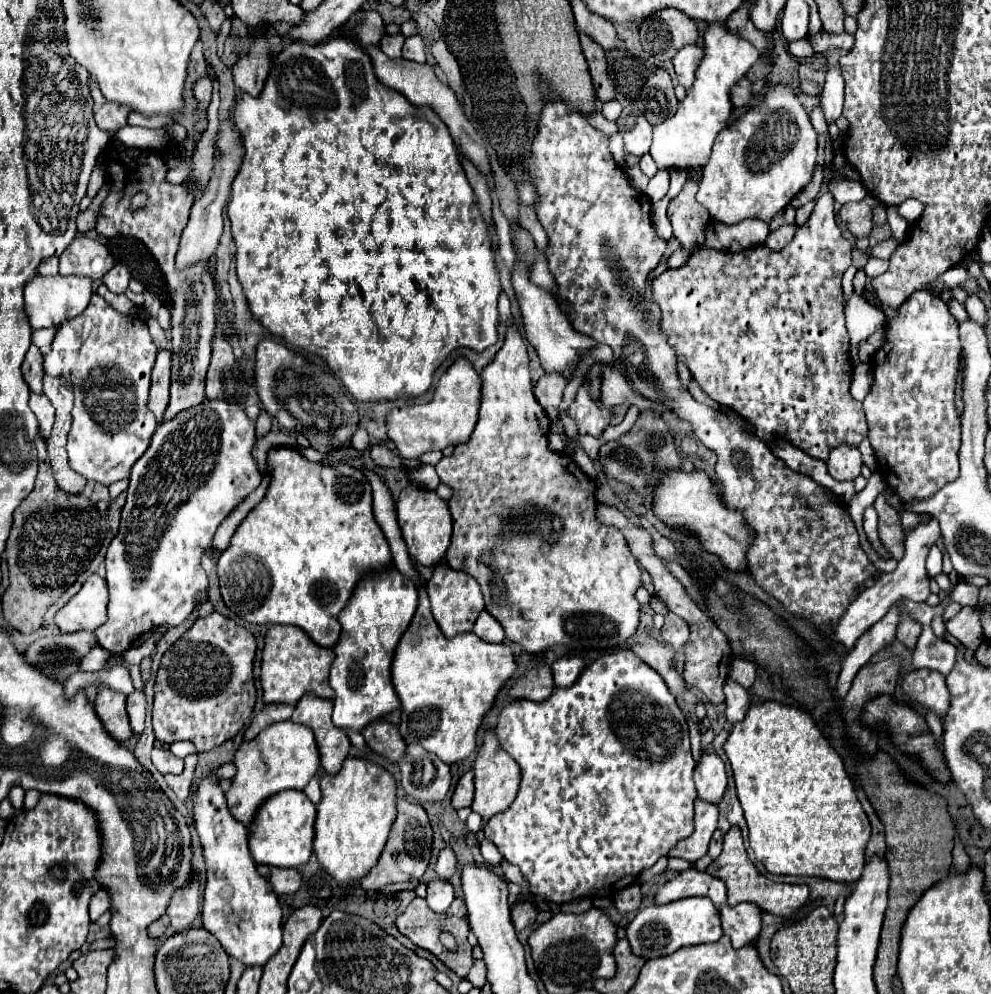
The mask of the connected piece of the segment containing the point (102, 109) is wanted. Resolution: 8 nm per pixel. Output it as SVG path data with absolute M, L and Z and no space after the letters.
M90 80L90 94L92 94L92 100L94 100L92 112L94 112L94 120L96 120L98 128L102 128L106 132L118 132L120 128L126 126L128 108L106 102L94 80Z

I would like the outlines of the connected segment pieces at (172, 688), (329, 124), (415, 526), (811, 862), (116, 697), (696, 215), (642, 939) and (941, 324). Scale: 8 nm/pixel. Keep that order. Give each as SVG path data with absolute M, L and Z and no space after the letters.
M212 612L208 618L198 618L192 628L162 656L160 670L154 686L154 708L152 724L154 734L162 744L172 744L178 740L188 740L196 746L198 752L208 752L222 742L234 738L250 718L256 704L254 688L254 656L256 656L256 638L244 626L234 624L226 616Z
M330 36L314 46L298 40L290 42L272 58L270 74L260 96L248 96L246 92L236 94L232 118L244 146L242 166L232 182L232 196L228 204L228 220L232 238L236 242L236 274L248 298L250 312L274 336L280 336L288 344L300 346L310 354L324 358L332 372L342 380L346 390L358 402L382 402L398 400L402 396L422 396L430 388L436 368L454 348L468 346L480 352L498 340L496 306L502 288L496 268L496 256L488 238L488 228L480 218L474 190L460 164L450 132L430 106L410 104L404 94L380 84L372 68L372 58L354 38Z
M408 484L398 498L396 504L396 514L398 514L398 524L402 530L402 538L408 546L408 554L412 560L416 560L422 566L434 566L438 564L448 546L450 546L450 536L452 536L452 516L448 512L448 504L436 496L434 490L418 488L416 484Z
M776 700L752 704L746 718L732 726L724 742L724 752L734 770L738 798L750 830L750 848L770 874L818 876L848 882L856 882L862 876L866 864L864 850L870 838L868 816L856 796L854 782L844 770L842 758L806 710Z
M100 688L98 698L96 698L96 714L102 726L106 728L106 732L110 732L114 740L126 742L132 736L124 694Z
M688 180L682 192L668 206L668 220L674 226L674 236L686 250L694 250L704 242L704 230L710 222L706 208L696 202L698 184Z
M684 898L666 906L642 908L628 926L628 942L636 956L644 960L654 960L676 952L684 946L696 946L706 942L718 942L722 936L720 912L708 898Z
M914 292L896 312L896 316L886 324L886 340L884 346L874 354L874 382L872 388L868 392L868 396L864 398L864 412L868 418L868 440L874 448L874 454L878 458L878 470L884 474L888 486L894 490L894 494L900 496L900 500L906 504L914 498L930 498L934 496L940 488L944 488L948 482L954 482L958 478L958 448L960 448L960 414L956 412L956 402L954 402L954 394L956 394L956 382L954 382L954 372L958 372L960 368L960 340L958 340L958 322L956 318L950 314L946 302L940 296L934 296L930 292Z

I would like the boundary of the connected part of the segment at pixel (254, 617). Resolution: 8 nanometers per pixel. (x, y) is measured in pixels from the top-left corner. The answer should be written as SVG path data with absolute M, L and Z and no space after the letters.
M272 448L268 452L272 482L264 500L244 518L230 546L218 560L220 592L224 604L252 624L292 624L302 628L316 644L334 648L340 640L340 612L350 602L356 584L370 572L392 566L388 540L372 514L372 490L358 468L348 462L334 466L306 460L296 448Z

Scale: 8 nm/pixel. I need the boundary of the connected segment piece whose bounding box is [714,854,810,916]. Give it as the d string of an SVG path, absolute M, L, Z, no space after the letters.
M742 854L734 856L722 856L722 860L714 862L714 870L718 870L720 876L724 876L722 880L726 882L728 888L728 904L736 906L738 902L754 902L758 904L762 910L774 914L774 916L790 916L792 912L796 912L808 898L808 886L806 884L774 884L770 882L766 876L762 876L752 864L746 862L746 858L742 860Z

